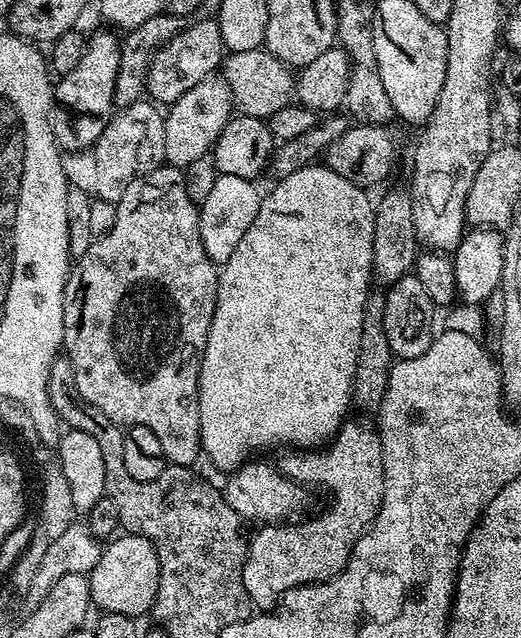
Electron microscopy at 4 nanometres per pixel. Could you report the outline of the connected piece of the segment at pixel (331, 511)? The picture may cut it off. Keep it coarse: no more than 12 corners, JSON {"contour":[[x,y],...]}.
{"contour":[[348,419],[278,469],[332,498],[251,534],[242,583],[271,610],[337,577],[384,494],[380,434]]}

